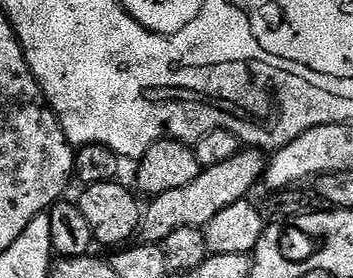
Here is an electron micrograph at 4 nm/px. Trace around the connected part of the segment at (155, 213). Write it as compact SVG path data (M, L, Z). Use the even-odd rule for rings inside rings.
M250 146L244 147L236 156L229 158L229 162L221 162L221 166L209 166L202 169L189 186L181 186L177 190L165 190L165 194L154 197L150 201L151 205L146 205L143 223L141 225L141 236L146 243L162 245L173 230L182 228L201 228L207 227L225 206L233 206L233 202L246 200L252 194L255 183L264 179L267 164L269 161L268 153Z

